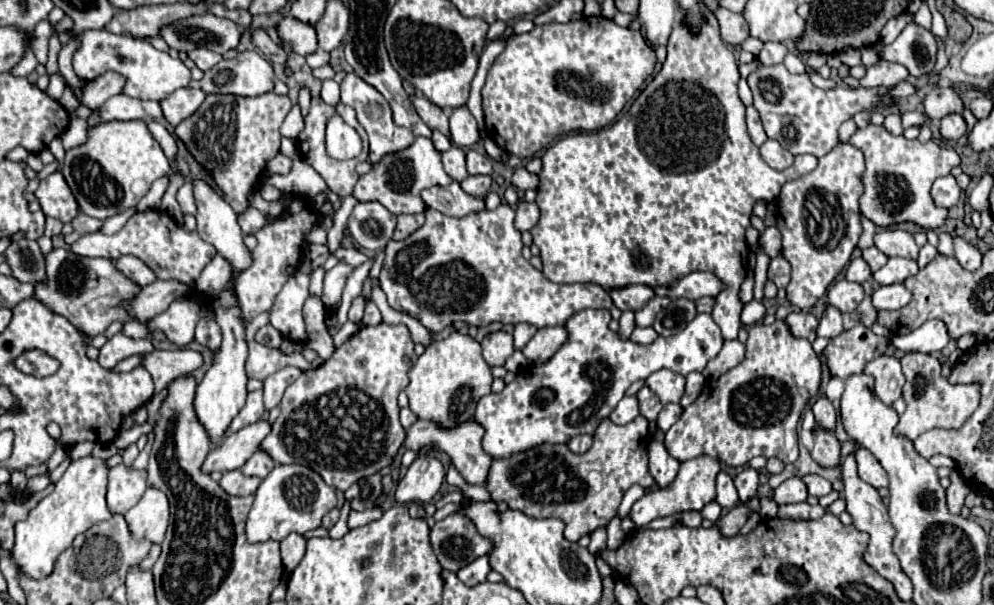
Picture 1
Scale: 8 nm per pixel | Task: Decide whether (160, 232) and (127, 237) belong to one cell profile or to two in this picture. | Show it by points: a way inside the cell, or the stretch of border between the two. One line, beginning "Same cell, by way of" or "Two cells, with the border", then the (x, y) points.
Same cell, by way of (142, 241)

